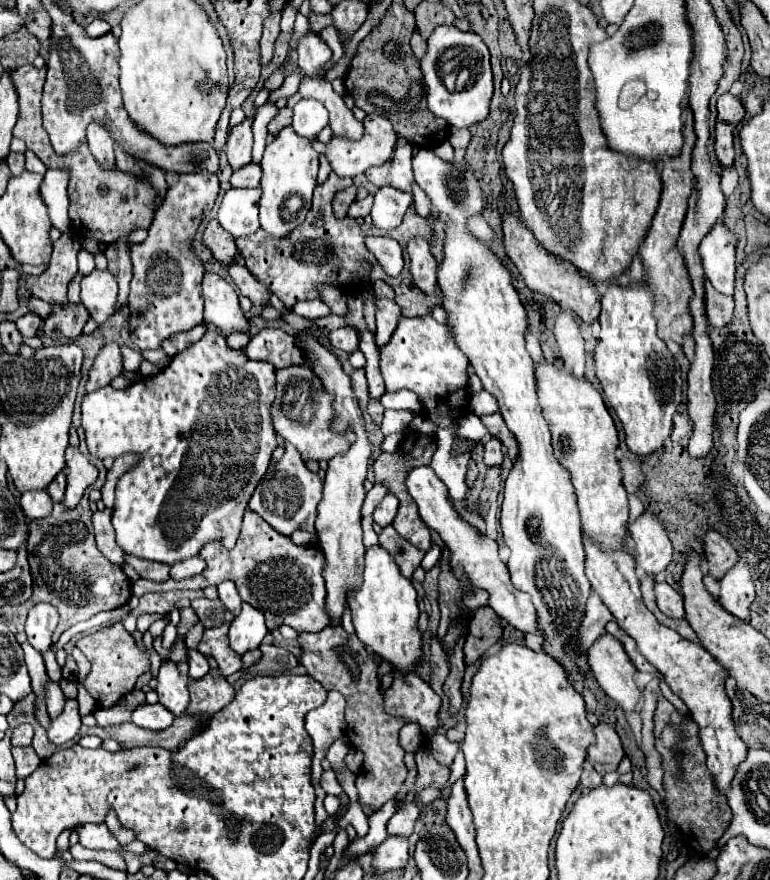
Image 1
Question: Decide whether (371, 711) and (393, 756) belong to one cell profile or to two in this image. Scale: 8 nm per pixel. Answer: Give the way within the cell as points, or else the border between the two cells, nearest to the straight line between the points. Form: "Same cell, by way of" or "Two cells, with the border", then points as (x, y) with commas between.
Same cell, by way of (376, 740), (393, 755)

